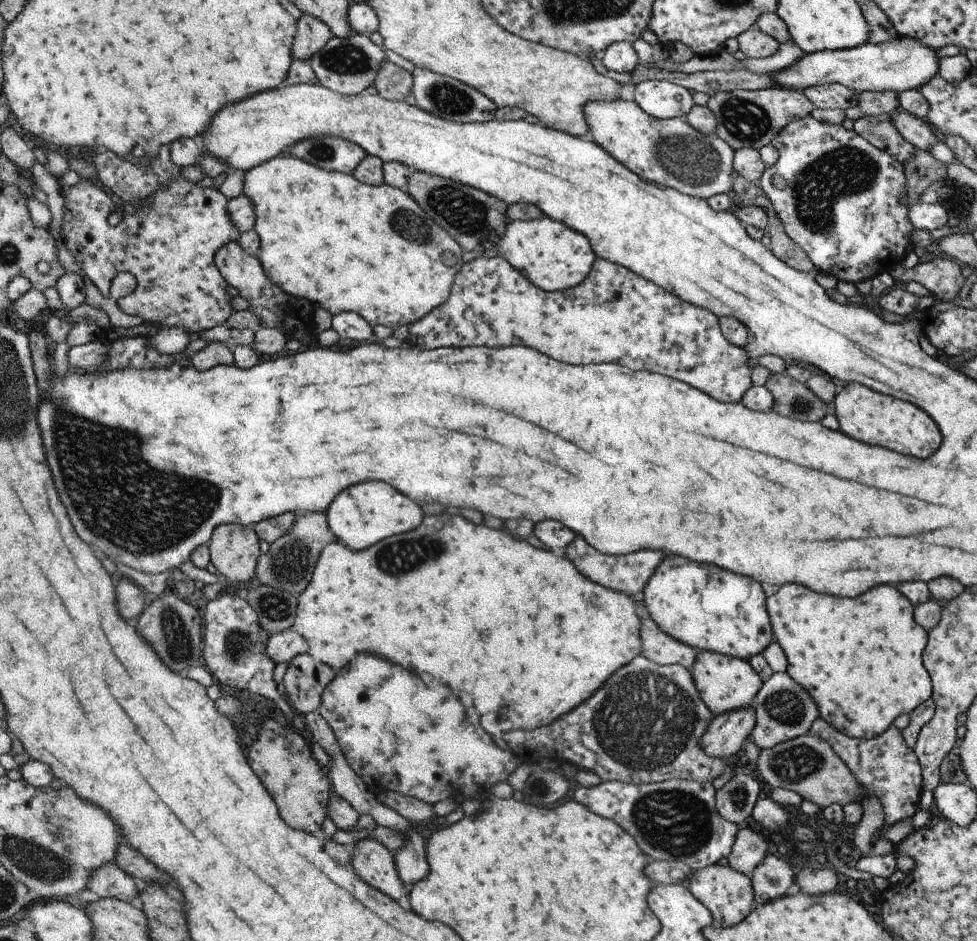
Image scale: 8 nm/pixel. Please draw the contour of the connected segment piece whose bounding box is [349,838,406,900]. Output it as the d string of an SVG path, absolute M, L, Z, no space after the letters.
M367 838L349 846L352 854L352 866L356 866L356 874L364 878L370 886L384 890L390 898L398 900L406 894L404 882L398 876L393 854L382 842Z

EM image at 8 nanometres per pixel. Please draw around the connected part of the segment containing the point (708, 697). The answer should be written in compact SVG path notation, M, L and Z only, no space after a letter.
M698 651L691 674L700 699L713 716L732 712L738 708L748 708L748 706L752 708L754 698L763 686L760 674L750 666L749 660L709 651Z

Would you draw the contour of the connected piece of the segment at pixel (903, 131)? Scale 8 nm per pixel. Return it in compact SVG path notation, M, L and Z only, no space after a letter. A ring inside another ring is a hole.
M901 109L890 115L890 123L898 130L902 138L918 150L929 151L941 136L926 119L920 119Z

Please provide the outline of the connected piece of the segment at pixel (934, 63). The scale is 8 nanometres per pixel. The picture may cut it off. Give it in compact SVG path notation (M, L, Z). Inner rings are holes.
M897 35L896 38L880 44L864 45L845 50L828 50L806 53L790 68L772 74L774 84L786 90L804 90L818 84L838 83L849 90L860 92L908 91L918 89L930 82L940 70L940 57L936 50L922 44L916 38Z

